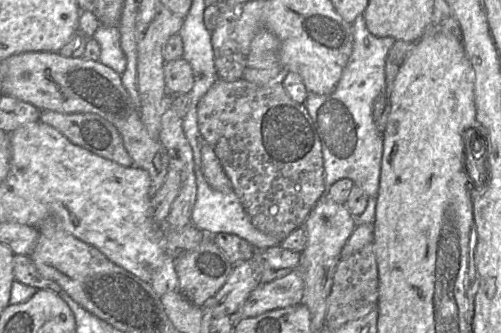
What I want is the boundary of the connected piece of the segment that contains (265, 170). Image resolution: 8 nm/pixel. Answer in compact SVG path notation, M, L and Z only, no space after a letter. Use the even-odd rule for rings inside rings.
M218 78L198 102L197 117L203 142L209 144L219 158L252 224L277 237L278 242L303 226L325 190L322 147L304 103L290 98L281 79L260 86L243 78L232 82Z

